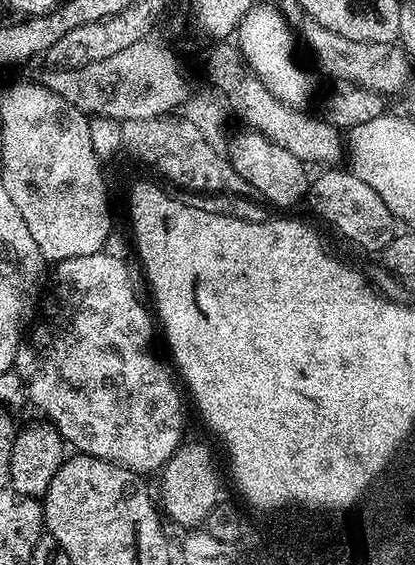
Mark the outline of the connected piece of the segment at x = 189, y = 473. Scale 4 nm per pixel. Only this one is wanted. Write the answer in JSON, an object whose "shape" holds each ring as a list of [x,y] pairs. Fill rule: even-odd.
{"shape":[[[182,443],[159,473],[159,478],[161,477],[159,501],[163,506],[164,516],[168,520],[170,517],[175,524],[182,525],[185,531],[193,531],[204,526],[208,522],[210,511],[219,503],[217,465],[213,462],[212,451],[205,445],[189,444]],[[163,504],[165,504],[165,509]]]}

